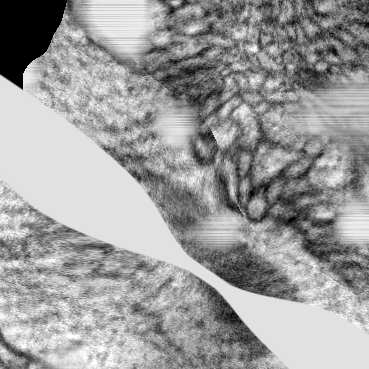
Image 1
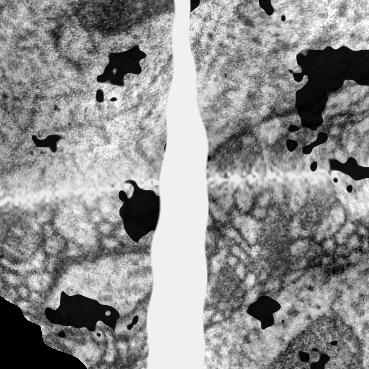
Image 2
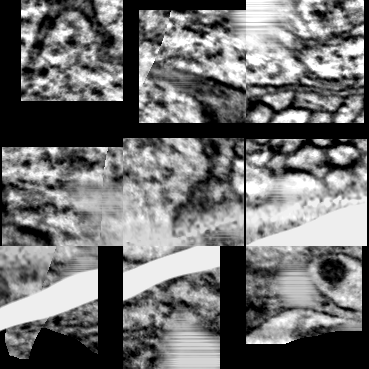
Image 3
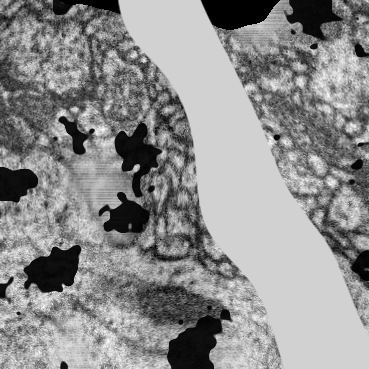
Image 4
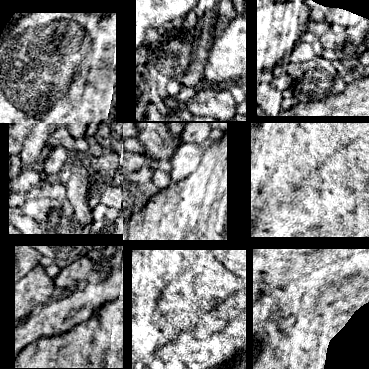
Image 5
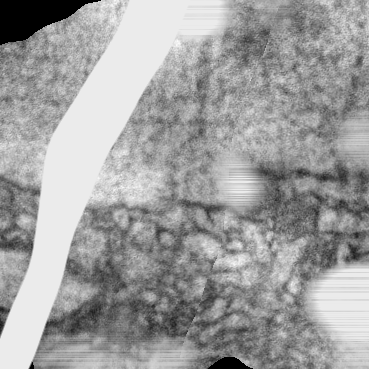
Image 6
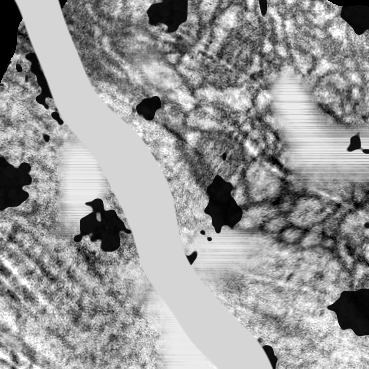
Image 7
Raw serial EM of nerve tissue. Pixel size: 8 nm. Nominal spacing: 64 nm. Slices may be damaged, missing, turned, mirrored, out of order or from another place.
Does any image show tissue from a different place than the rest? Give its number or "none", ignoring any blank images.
3

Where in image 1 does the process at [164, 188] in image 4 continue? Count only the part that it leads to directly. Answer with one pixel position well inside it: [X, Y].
[231, 89]

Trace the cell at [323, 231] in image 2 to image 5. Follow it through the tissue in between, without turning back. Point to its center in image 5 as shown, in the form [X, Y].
[77, 187]

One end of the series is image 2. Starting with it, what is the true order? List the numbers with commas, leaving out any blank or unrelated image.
2, 5, 6, 7, 4, 1

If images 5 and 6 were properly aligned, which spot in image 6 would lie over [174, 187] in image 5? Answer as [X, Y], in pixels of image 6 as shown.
[190, 198]

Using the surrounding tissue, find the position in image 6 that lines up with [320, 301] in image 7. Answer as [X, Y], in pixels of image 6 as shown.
[27, 158]

